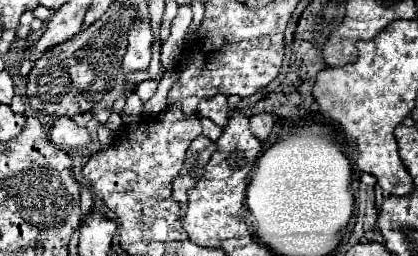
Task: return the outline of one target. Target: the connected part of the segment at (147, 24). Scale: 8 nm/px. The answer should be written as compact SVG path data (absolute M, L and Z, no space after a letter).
M135 17L133 25L129 29L129 43L127 43L127 53L123 55L123 73L131 71L143 71L149 67L151 61L151 43L153 43L153 33L151 33L151 21L145 17Z

